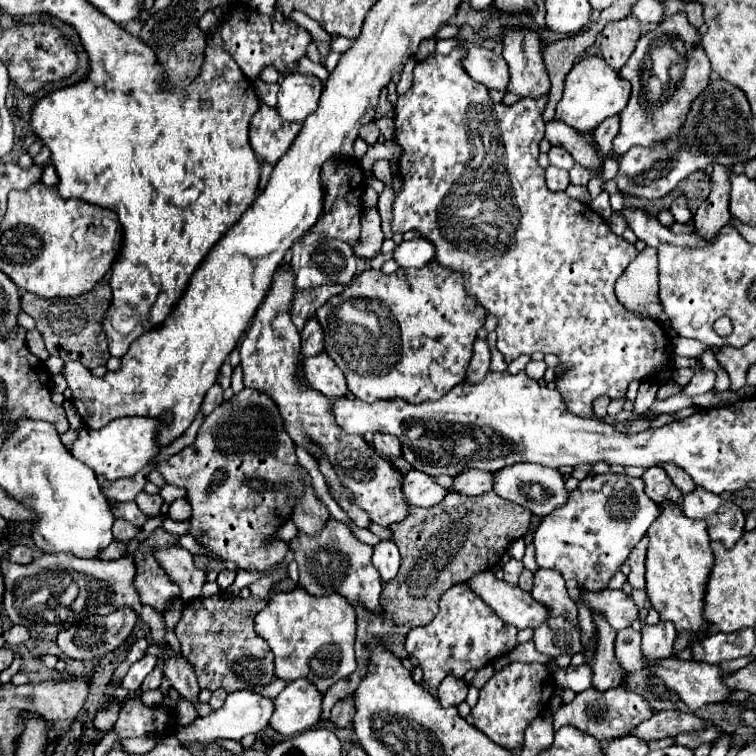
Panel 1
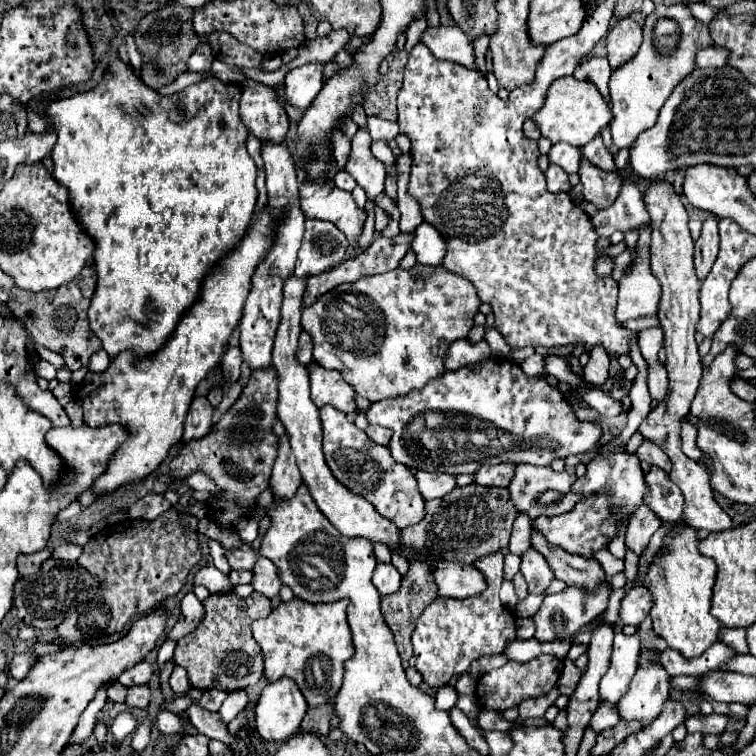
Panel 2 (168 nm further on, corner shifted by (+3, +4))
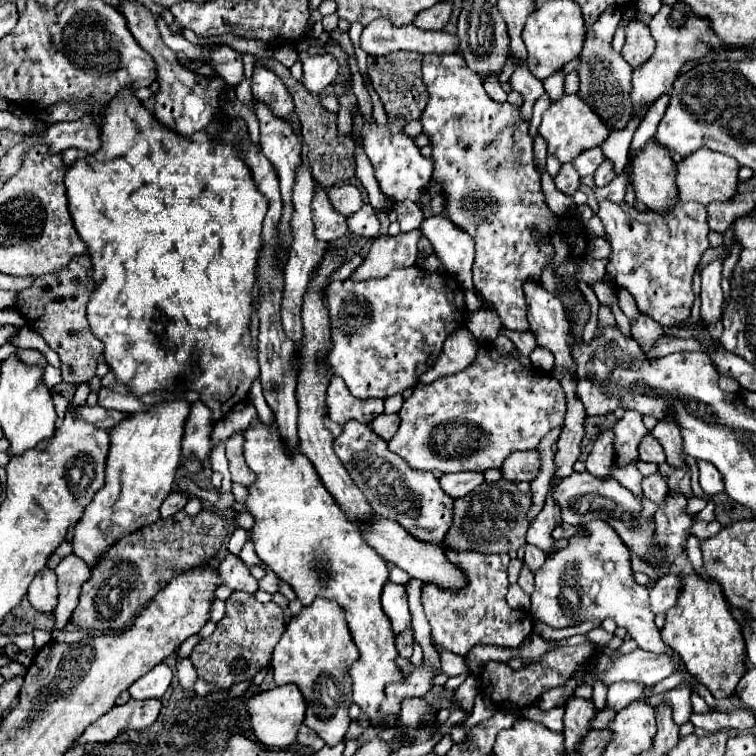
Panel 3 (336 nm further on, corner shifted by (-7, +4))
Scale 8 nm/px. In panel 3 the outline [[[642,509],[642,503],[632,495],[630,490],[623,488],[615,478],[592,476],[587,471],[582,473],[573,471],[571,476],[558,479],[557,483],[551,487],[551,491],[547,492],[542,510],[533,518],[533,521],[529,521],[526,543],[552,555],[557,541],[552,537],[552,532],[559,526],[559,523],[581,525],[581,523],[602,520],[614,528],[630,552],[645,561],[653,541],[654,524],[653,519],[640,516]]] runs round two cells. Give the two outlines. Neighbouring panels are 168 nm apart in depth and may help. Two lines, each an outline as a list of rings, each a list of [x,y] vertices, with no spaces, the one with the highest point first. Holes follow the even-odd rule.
[[[573,471],[571,476],[558,479],[551,487],[551,492],[553,492],[554,502],[557,502],[560,507],[563,522],[581,525],[581,523],[602,520],[614,528],[630,552],[645,561],[653,541],[653,519],[640,516],[643,509],[642,503],[632,495],[630,490],[623,488],[615,478],[592,476],[587,471],[582,473]]]
[[[548,491],[542,510],[533,518],[533,521],[529,521],[526,543],[552,555],[557,541],[552,537],[552,532],[559,523],[563,523],[560,507],[557,502],[554,502],[553,492]]]

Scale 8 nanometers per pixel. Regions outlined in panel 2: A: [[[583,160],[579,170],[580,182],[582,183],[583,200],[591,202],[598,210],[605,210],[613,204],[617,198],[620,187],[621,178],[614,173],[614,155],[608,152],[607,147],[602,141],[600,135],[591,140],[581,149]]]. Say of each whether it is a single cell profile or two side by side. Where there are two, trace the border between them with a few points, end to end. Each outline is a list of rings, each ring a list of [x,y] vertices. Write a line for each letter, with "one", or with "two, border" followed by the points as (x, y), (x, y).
A: two, border (583, 159), (601, 170), (613, 171)

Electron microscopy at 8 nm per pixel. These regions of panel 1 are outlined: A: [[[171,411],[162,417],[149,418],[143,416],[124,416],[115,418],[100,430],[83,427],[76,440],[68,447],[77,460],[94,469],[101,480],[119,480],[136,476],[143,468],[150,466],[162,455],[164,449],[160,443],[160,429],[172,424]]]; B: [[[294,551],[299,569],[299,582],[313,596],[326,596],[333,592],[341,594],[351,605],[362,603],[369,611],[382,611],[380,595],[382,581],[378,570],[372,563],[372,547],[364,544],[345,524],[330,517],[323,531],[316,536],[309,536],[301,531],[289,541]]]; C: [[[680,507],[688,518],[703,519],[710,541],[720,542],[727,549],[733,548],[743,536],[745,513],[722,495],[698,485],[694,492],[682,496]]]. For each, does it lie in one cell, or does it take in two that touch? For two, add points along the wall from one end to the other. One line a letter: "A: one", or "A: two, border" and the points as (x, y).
A: one
B: one
C: one

